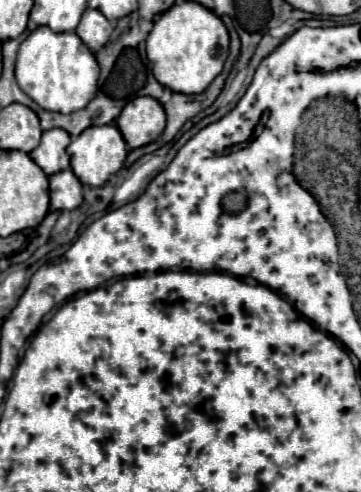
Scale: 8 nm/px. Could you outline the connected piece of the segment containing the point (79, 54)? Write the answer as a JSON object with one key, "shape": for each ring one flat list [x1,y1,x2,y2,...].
{"shape":[[40,26,20,44,16,80,20,82,20,88,44,110,62,114,82,110,96,96,98,76,100,66,96,66,96,56,74,32,52,32,48,26]]}

